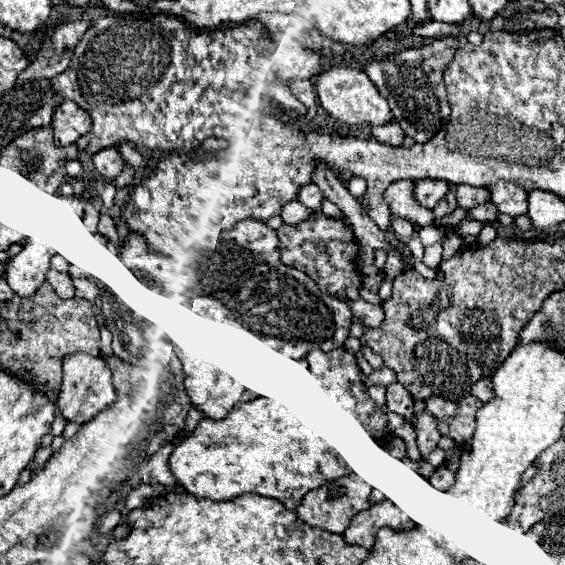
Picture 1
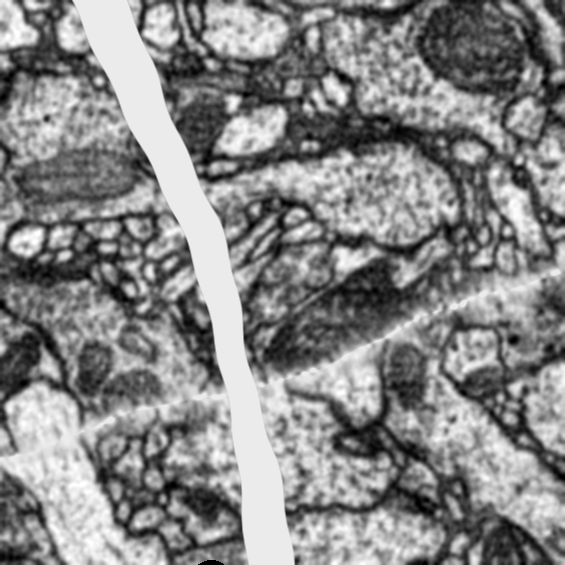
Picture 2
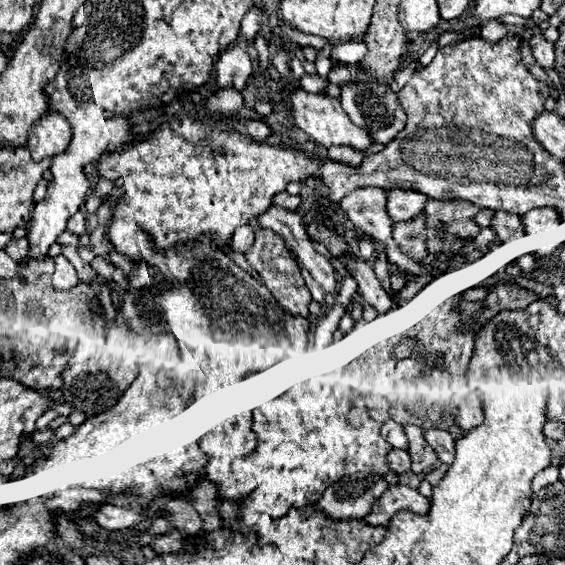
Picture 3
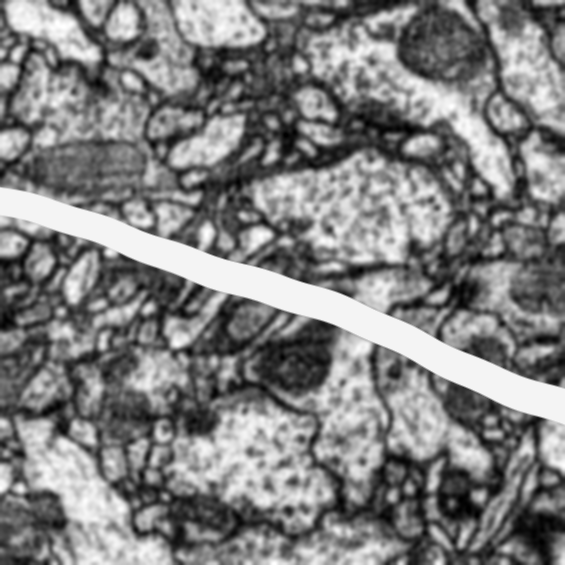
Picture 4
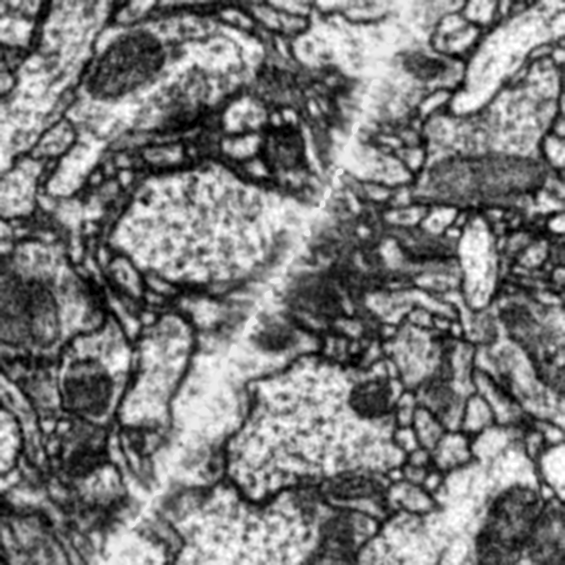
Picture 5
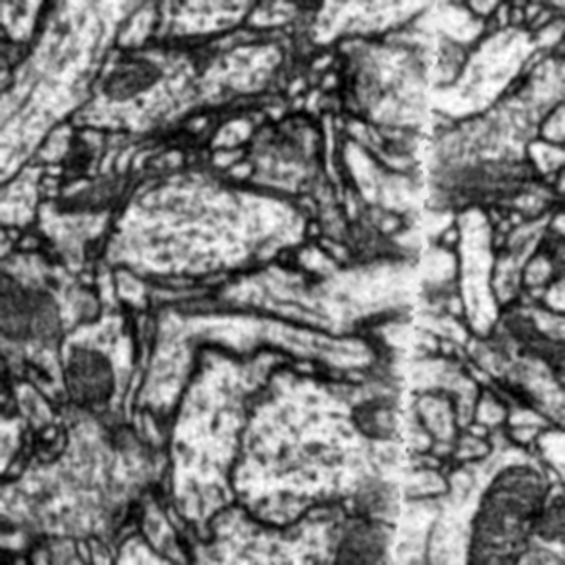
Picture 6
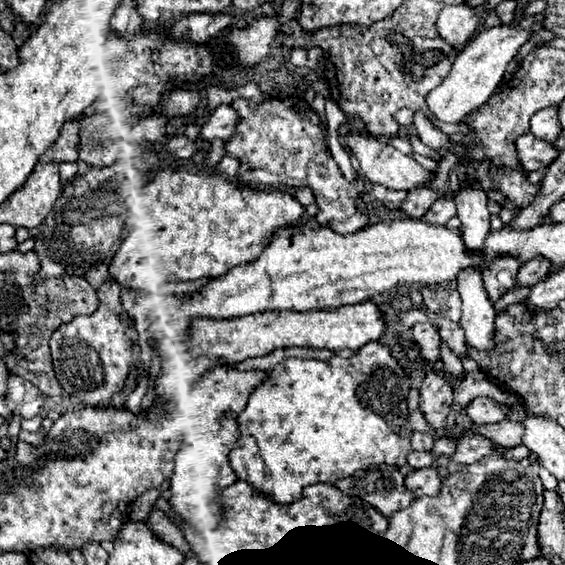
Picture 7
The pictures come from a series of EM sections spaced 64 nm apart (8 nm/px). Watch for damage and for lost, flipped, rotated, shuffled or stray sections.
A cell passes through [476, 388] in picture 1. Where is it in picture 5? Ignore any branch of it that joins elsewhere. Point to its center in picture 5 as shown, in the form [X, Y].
[477, 413]

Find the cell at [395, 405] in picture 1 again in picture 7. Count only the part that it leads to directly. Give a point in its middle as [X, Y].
[423, 441]

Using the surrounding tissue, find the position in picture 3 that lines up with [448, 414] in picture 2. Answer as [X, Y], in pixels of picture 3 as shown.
[127, 424]

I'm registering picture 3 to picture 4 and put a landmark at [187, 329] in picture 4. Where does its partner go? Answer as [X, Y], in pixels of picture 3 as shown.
[344, 300]

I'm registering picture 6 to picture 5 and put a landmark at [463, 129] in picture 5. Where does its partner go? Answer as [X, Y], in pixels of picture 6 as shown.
[462, 127]

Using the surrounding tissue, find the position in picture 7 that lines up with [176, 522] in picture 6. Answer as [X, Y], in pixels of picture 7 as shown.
[178, 514]

